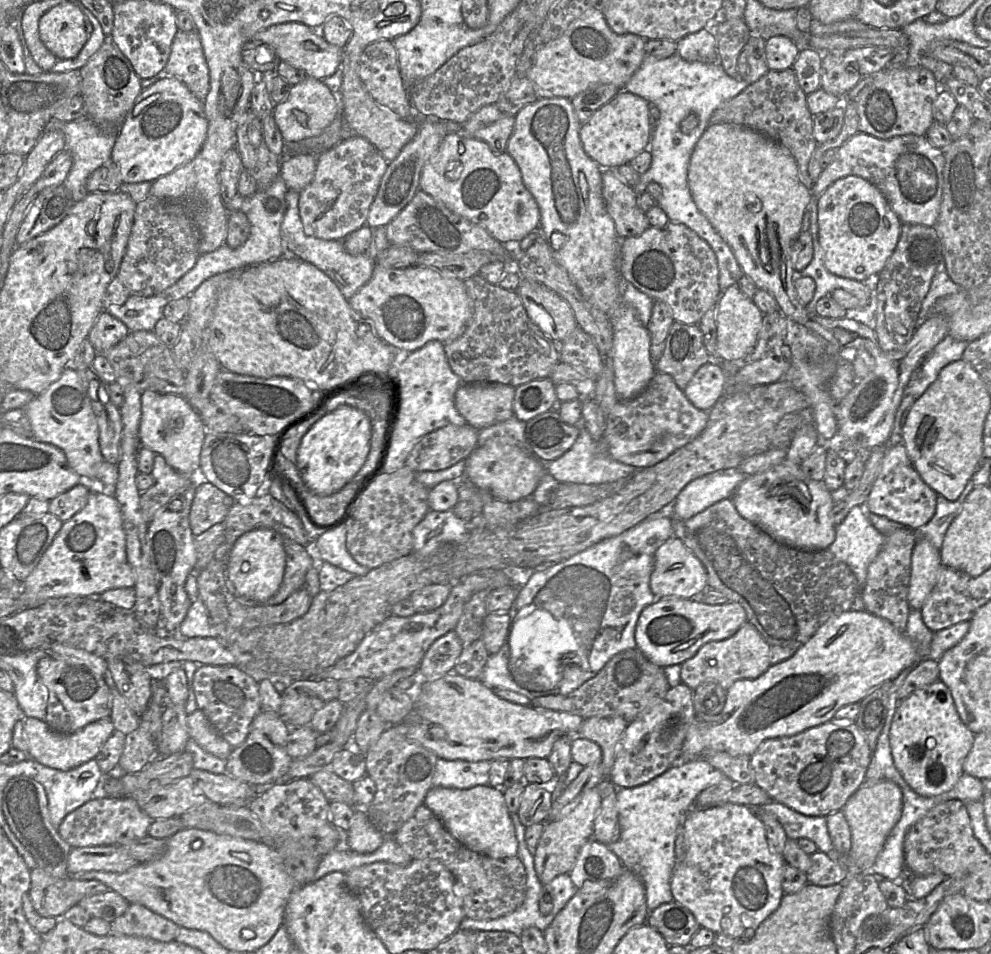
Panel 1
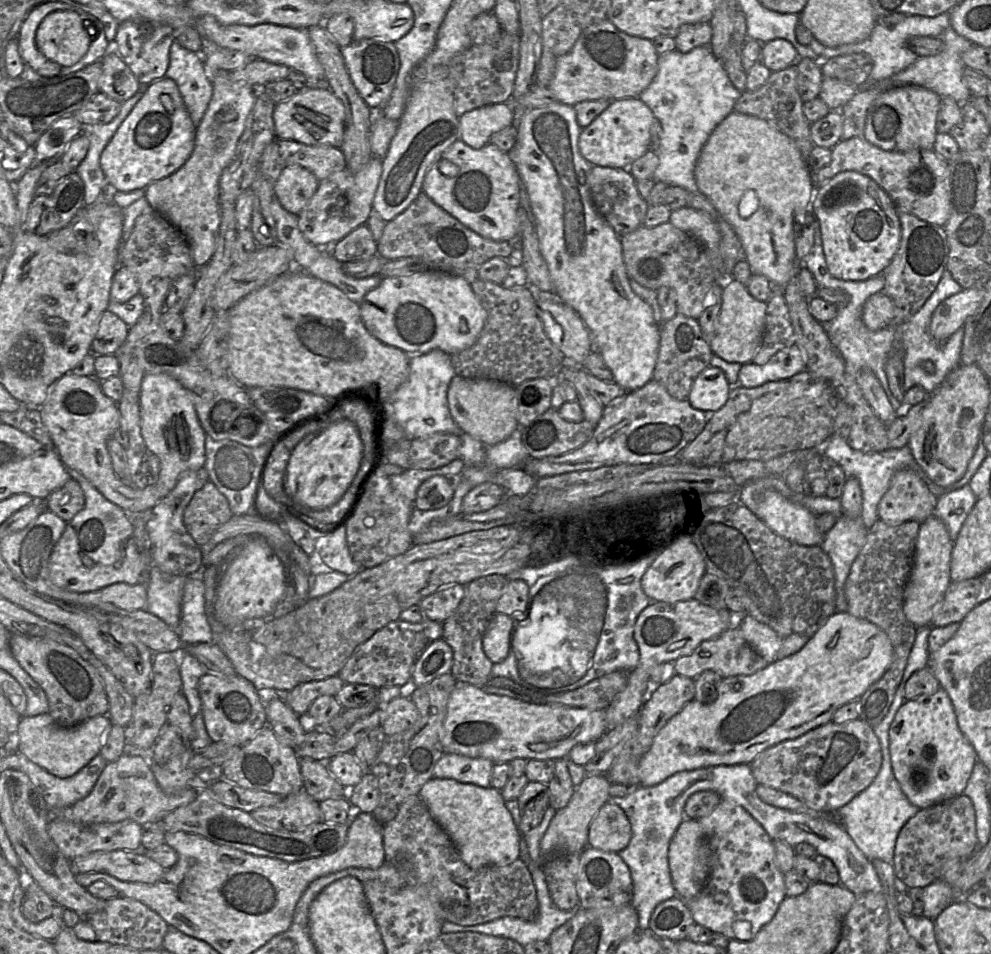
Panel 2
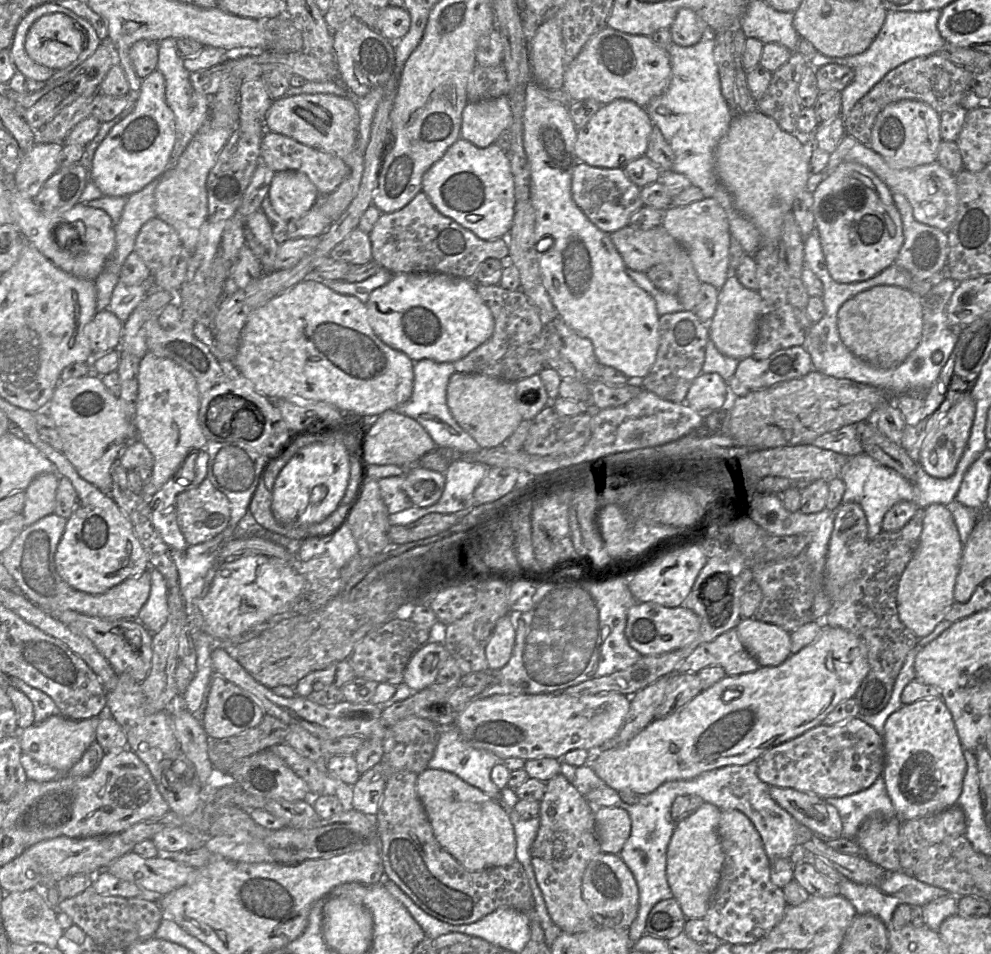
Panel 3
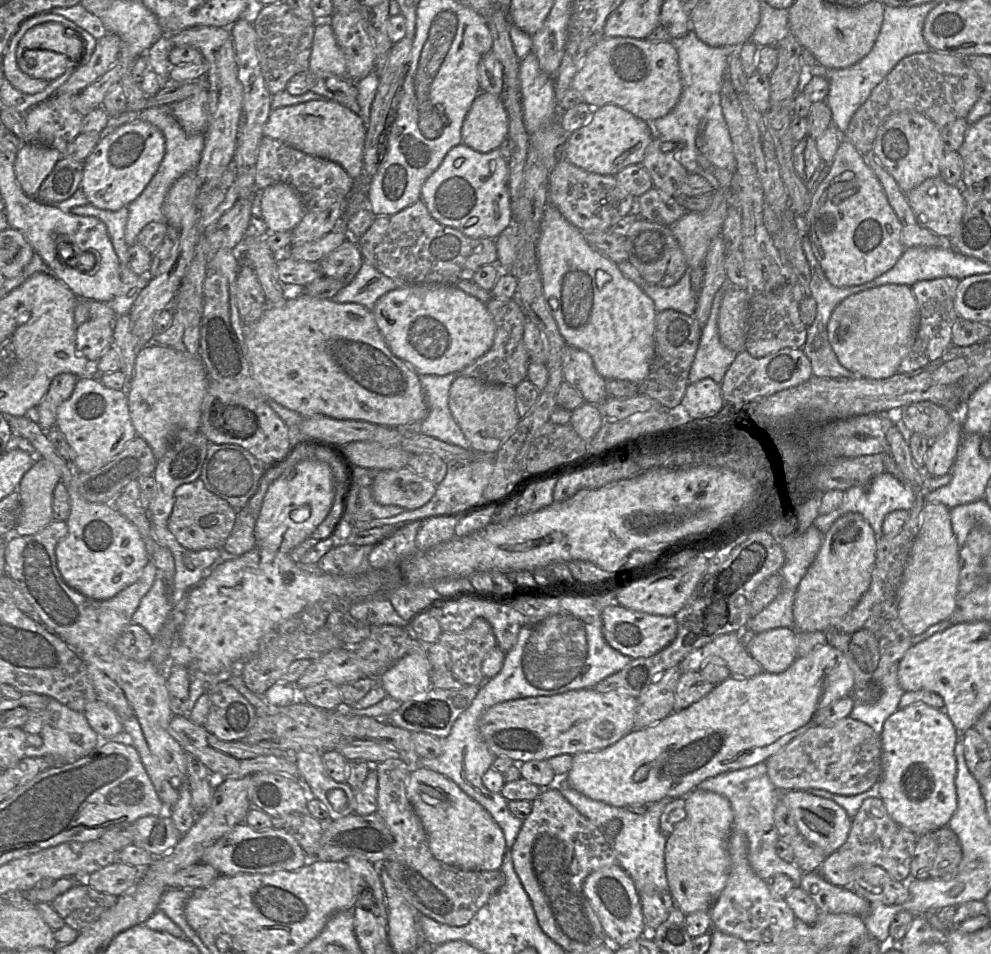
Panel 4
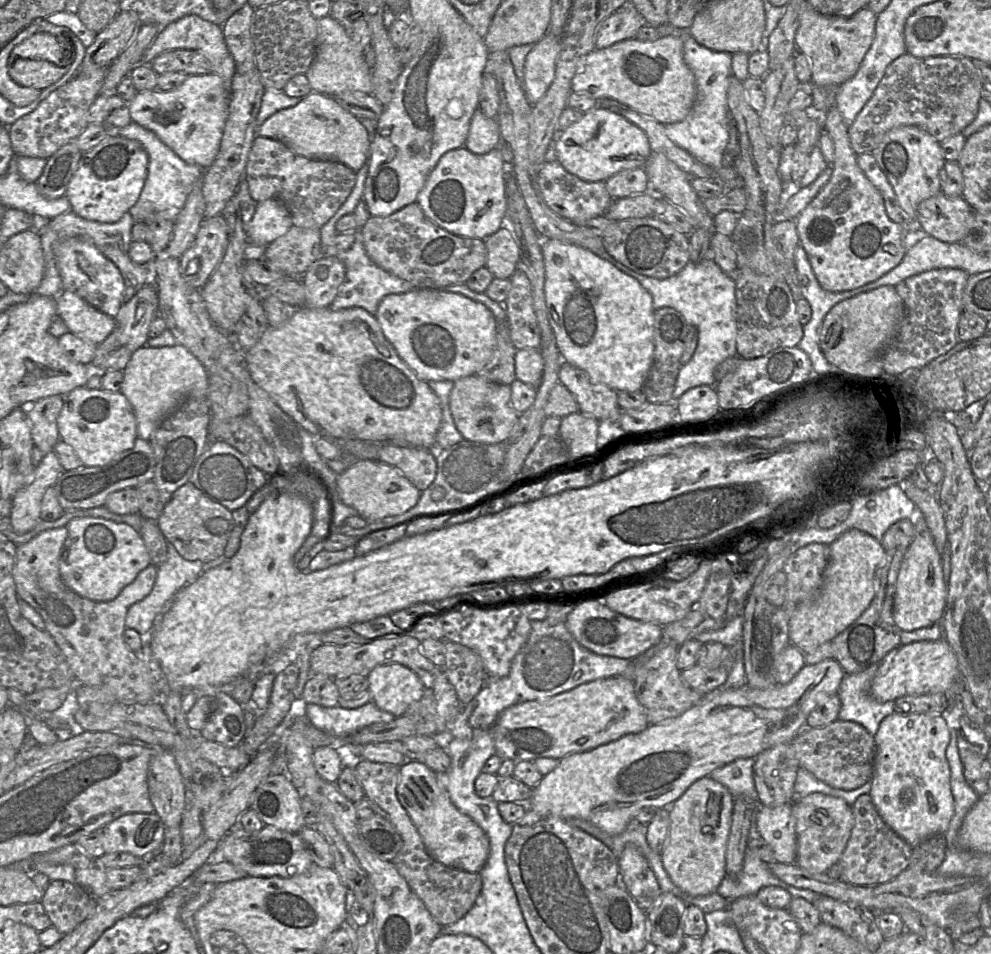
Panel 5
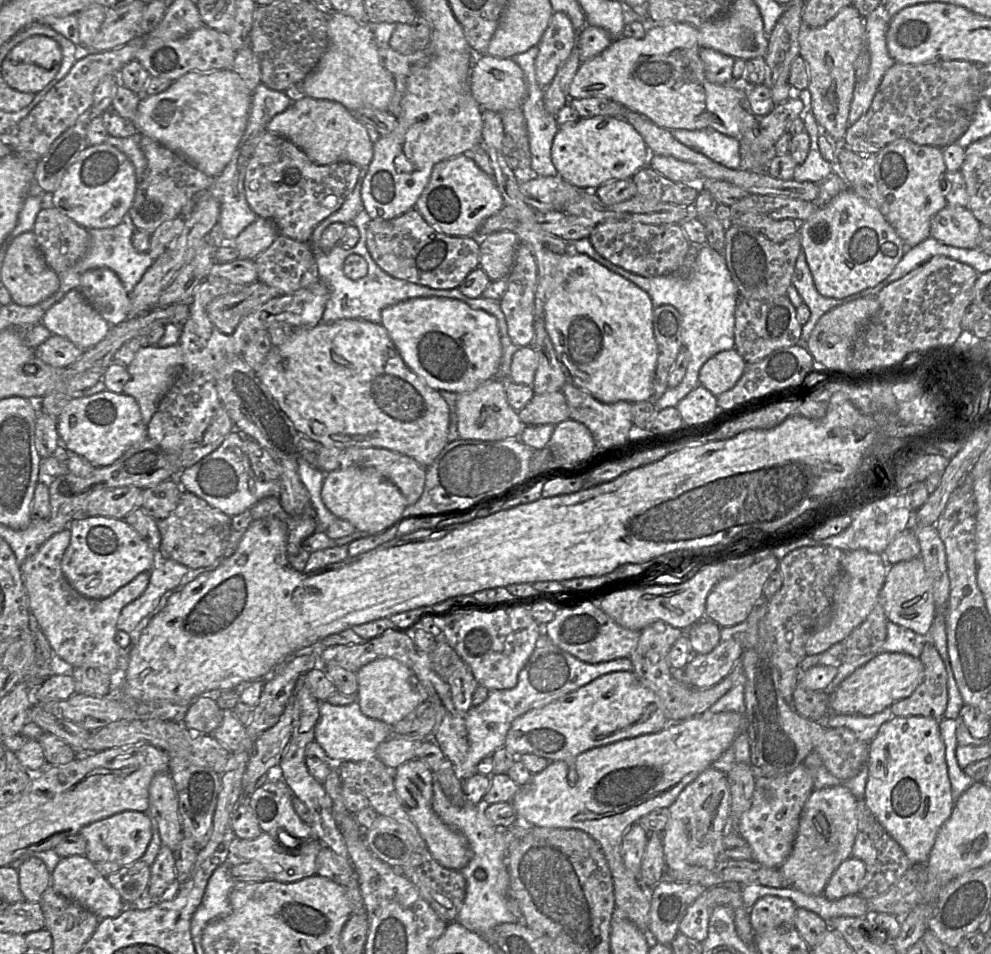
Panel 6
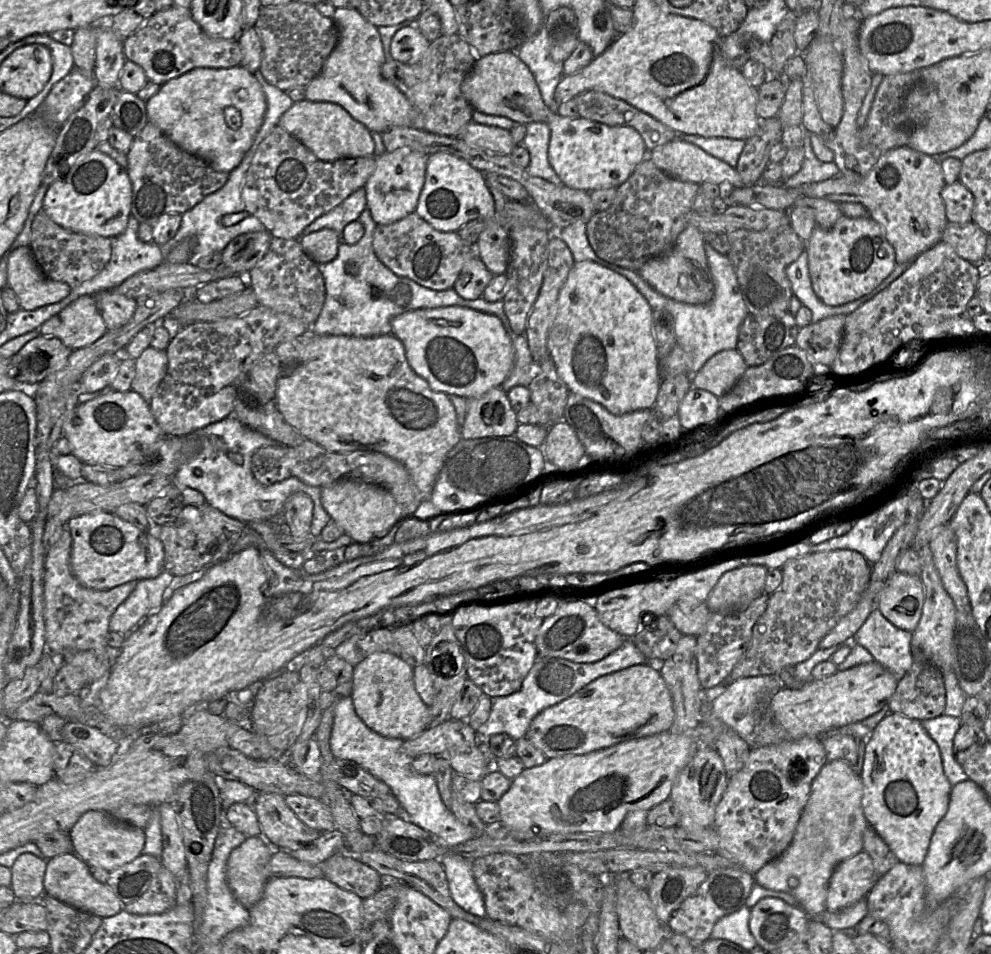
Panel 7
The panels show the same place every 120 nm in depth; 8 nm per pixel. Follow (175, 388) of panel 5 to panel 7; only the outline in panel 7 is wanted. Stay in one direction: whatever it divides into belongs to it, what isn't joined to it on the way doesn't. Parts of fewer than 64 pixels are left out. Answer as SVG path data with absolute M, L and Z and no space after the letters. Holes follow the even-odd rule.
M148 347L136 359L136 375L131 390L139 393L150 404L166 376L168 357L165 350Z

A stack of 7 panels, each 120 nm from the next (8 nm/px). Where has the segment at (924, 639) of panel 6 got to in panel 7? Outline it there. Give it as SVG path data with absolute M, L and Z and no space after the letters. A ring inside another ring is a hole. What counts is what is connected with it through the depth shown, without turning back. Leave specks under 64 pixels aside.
M874 608L854 638L844 643L851 649L856 643L864 646L900 681L913 664L912 633L896 627Z

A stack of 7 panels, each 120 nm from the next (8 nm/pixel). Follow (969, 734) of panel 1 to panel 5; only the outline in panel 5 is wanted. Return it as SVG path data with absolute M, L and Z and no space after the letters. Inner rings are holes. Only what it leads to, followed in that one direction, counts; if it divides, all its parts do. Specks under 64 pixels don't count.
M893 712L880 723L875 740L874 772L870 796L885 823L912 847L935 834L945 834L954 815L951 771L946 757L950 728L955 718L941 714Z

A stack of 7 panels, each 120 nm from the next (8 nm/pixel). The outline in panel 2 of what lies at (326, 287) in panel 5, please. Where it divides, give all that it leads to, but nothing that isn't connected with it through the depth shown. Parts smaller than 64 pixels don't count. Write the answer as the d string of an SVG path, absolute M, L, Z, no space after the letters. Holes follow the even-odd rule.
M361 225L332 246L332 253L341 263L367 260L377 254L377 242L367 225Z

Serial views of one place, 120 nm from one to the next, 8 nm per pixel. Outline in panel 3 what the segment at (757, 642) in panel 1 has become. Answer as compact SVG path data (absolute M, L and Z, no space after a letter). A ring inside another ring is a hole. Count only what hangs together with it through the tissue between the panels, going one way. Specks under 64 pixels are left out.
M736 628L698 646L677 667L677 673L697 674L703 668L712 665L723 667L727 676L754 672L760 667L742 644Z

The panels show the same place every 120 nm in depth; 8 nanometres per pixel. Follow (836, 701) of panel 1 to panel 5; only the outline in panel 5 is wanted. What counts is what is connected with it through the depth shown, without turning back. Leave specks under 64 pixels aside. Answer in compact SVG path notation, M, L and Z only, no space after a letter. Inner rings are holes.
M833 658L825 659L817 664L806 664L796 676L787 684L779 684L770 689L757 689L748 686L740 688L722 688L714 691L710 695L706 695L701 702L689 708L683 714L671 720L664 720L660 723L650 724L645 730L639 733L632 733L622 736L621 738L598 746L592 750L575 753L562 758L557 767L550 773L543 776L540 782L532 788L532 795L526 803L528 808L537 810L540 813L547 813L565 819L578 818L591 822L602 831L610 835L618 835L622 833L628 824L632 822L636 814L643 808L654 807L657 809L670 807L682 794L698 779L709 776L710 773L736 759L740 758L756 758L756 756L764 750L772 748L782 743L791 742L803 729L807 726L807 717L817 702L822 697L826 697L831 693L838 693L839 686L845 675L845 671L839 662Z

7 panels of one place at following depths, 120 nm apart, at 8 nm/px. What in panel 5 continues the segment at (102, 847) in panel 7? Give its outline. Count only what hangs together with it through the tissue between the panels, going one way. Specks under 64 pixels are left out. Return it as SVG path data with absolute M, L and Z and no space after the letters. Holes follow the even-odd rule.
M155 813L125 814L102 828L105 854L125 852L148 858L160 850L165 828Z

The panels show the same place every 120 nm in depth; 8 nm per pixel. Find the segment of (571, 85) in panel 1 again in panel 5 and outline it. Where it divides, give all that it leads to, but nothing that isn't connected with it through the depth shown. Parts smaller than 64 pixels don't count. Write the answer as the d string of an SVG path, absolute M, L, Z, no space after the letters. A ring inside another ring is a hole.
M677 36L659 37L654 41L637 38L621 40L603 49L595 48L586 56L582 67L572 79L572 91L587 94L596 100L617 100L645 117L668 125L683 121L691 111L696 99L695 78L684 61L683 41Z

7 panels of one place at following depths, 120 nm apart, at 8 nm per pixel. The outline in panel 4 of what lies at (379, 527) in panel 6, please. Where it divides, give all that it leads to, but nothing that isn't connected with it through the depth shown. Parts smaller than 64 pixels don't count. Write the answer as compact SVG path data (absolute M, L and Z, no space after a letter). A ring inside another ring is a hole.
M410 468L378 471L371 482L373 500L381 506L397 506L405 511L424 506L436 491L433 483Z

